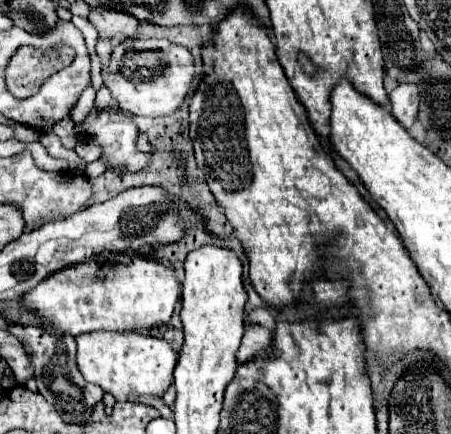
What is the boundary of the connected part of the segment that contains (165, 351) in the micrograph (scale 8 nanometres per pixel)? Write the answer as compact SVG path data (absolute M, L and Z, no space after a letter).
M93 332L75 336L77 342L77 368L87 382L113 394L117 400L127 400L131 394L163 396L171 384L171 374L177 364L177 354L163 338L135 332Z

